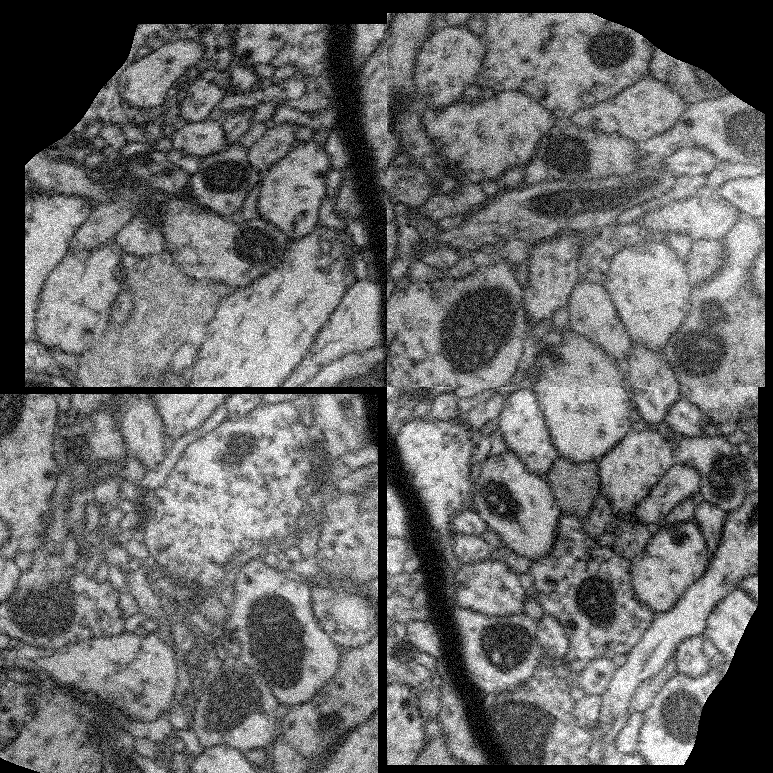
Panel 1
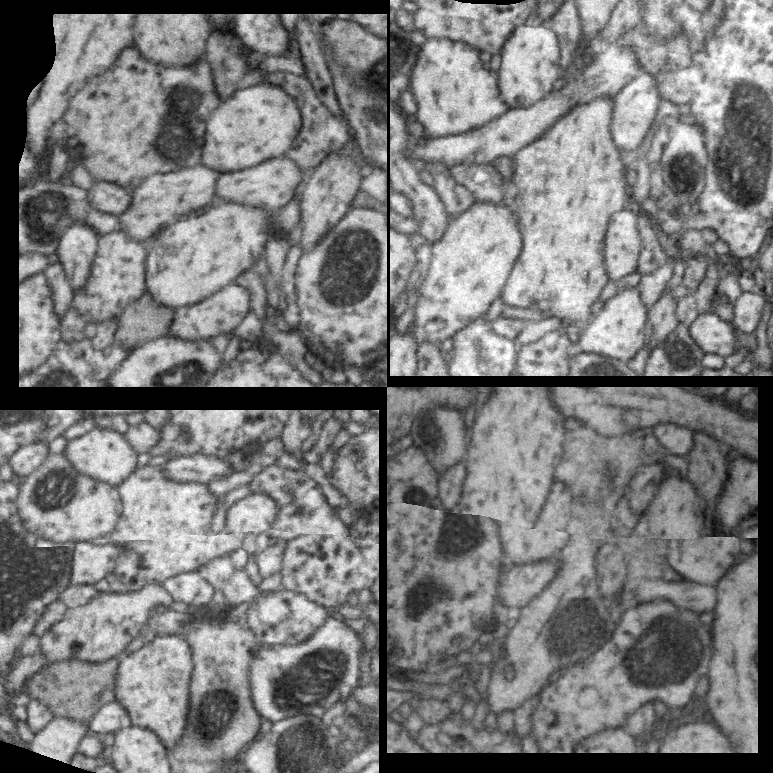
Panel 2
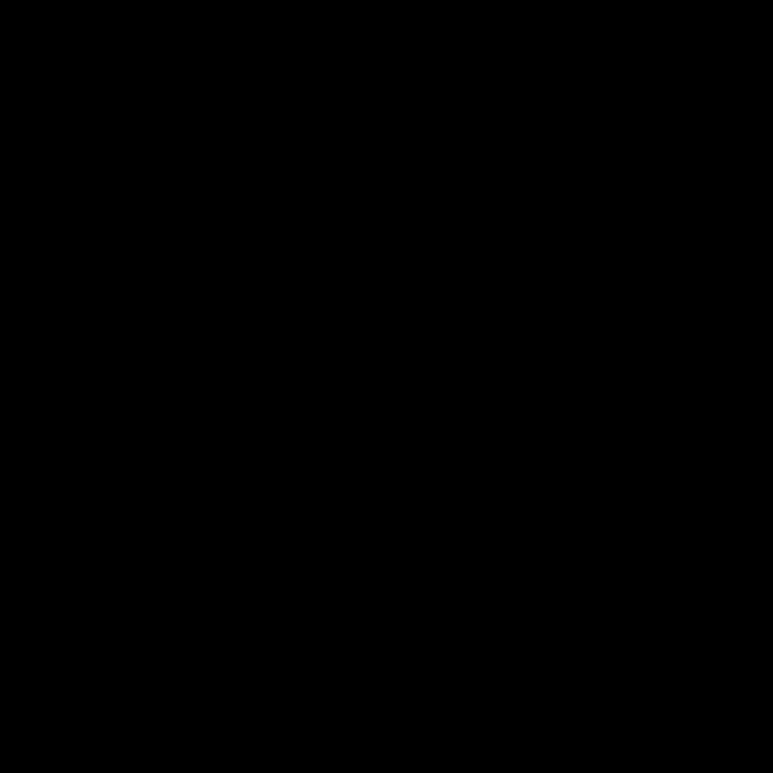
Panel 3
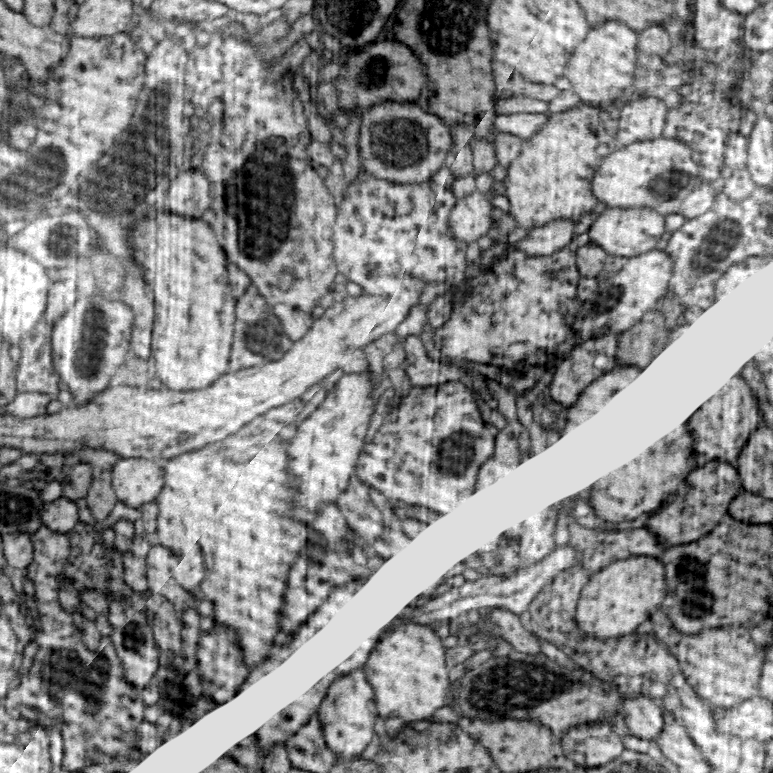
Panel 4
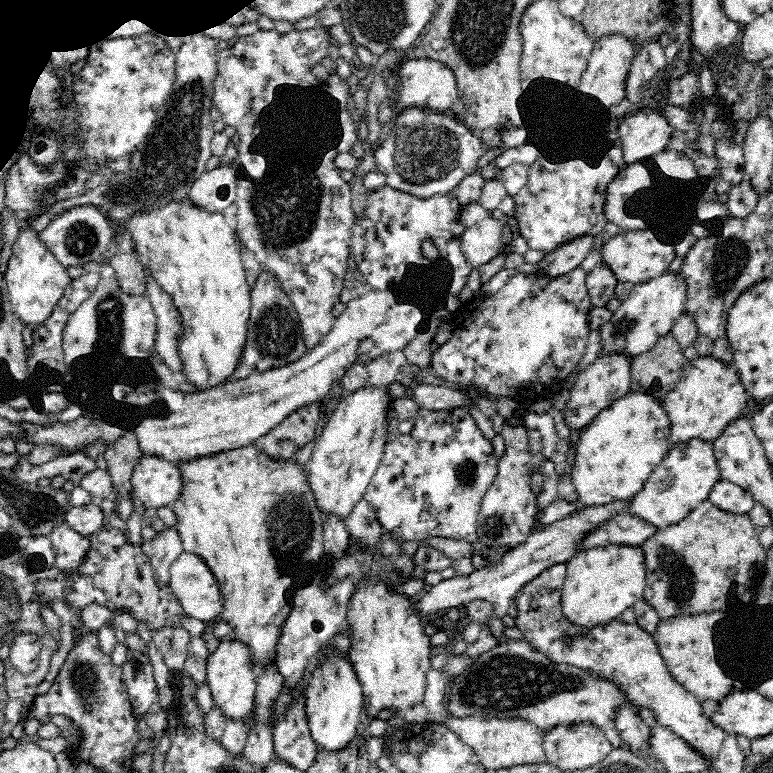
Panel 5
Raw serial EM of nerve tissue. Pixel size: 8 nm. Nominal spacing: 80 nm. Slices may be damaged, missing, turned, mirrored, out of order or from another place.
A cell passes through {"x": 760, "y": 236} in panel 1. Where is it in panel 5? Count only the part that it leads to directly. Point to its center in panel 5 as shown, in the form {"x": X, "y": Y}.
{"x": 712, "y": 561}

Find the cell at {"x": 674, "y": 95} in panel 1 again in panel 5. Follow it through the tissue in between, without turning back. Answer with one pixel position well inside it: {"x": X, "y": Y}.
{"x": 502, "y": 742}

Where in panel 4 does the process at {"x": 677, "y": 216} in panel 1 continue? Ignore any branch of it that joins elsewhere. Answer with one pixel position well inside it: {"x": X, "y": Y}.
{"x": 645, "y": 719}

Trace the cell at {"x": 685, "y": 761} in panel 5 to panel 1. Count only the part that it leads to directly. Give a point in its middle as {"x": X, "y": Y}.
{"x": 760, "y": 196}

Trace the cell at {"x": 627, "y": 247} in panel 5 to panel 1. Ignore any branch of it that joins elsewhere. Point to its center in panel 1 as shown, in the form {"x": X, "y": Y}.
{"x": 488, "y": 589}

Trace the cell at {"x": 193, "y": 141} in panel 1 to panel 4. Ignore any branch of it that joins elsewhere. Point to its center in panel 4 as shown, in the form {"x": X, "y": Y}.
{"x": 62, "y": 516}

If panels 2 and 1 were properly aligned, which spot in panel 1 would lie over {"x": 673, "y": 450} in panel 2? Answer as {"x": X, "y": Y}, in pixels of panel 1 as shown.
{"x": 126, "y": 249}

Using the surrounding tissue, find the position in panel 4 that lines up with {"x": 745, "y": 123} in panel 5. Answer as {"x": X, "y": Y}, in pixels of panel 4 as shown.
{"x": 750, "y": 107}

